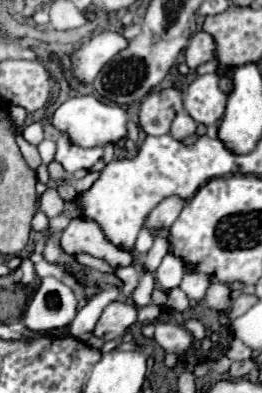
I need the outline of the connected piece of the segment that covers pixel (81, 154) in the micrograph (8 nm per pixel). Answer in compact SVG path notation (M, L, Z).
M63 132L57 136L57 154L55 160L63 166L67 174L75 174L77 170L95 166L103 156L103 148L81 148L69 140Z

